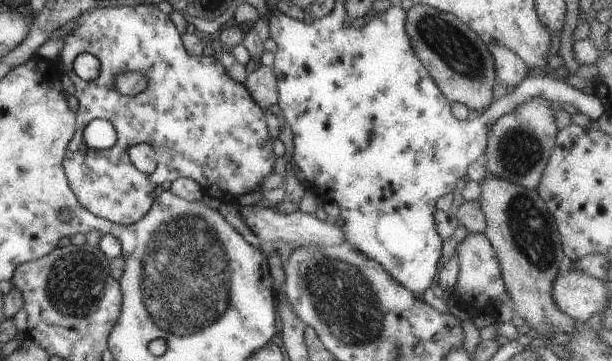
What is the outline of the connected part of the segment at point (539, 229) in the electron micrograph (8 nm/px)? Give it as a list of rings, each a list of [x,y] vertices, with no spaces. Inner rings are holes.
[[[488,174],[481,183],[482,194],[480,204],[486,219],[486,230],[484,234],[492,243],[500,261],[502,278],[506,285],[506,293],[515,315],[520,315],[525,322],[542,337],[542,343],[547,344],[547,335],[551,333],[576,333],[578,321],[564,314],[554,302],[552,289],[553,282],[567,263],[566,255],[561,241],[557,222],[552,217],[546,203],[541,199],[535,188],[524,188],[523,186],[508,182],[500,177]]]

